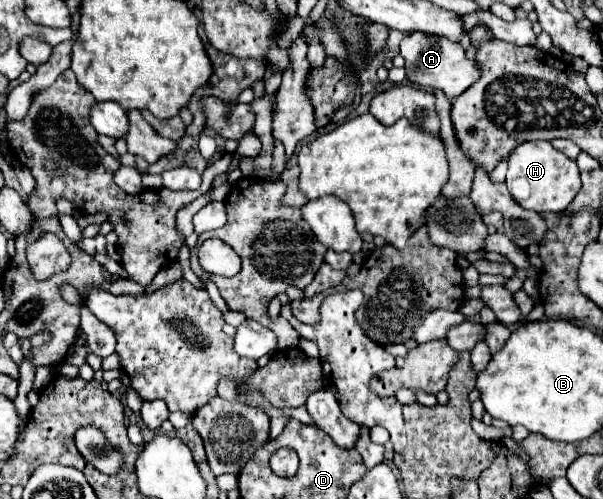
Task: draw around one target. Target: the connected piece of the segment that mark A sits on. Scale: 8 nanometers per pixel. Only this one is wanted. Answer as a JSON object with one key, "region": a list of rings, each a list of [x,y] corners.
{"region":[[[410,32],[400,42],[400,54],[406,60],[406,78],[412,84],[442,90],[450,98],[456,98],[460,92],[464,92],[464,88],[468,88],[480,78],[476,62],[466,60],[464,48],[440,36],[424,36],[422,32]]]}

